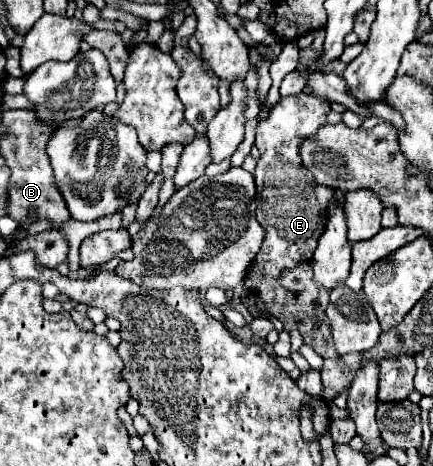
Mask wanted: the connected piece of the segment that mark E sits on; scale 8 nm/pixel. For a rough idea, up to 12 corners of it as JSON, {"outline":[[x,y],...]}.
{"outline":[[284,97],[256,127],[252,261],[276,283],[310,261],[334,191],[298,147],[326,125],[330,101]]}

